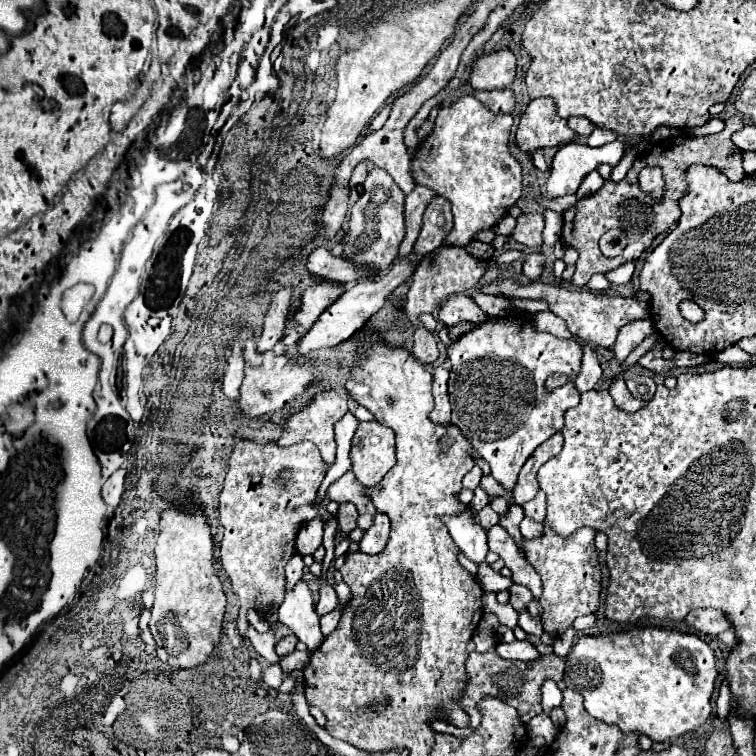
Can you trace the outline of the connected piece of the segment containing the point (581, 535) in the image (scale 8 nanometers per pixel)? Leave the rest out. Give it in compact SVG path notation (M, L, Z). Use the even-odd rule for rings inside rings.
M544 527L544 535L538 539L524 539L524 553L530 565L540 573L544 593L540 597L542 605L542 625L552 637L560 637L576 617L598 611L602 597L602 567L598 549L594 545L594 529L578 529L572 537L564 539L552 529Z

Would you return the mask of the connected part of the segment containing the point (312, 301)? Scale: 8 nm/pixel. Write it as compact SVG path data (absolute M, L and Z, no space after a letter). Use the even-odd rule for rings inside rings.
M318 283L314 287L308 287L302 295L302 305L300 309L294 313L294 321L298 325L294 325L294 329L304 335L312 323L320 317L320 313L332 305L336 301L336 297L340 297L344 293L344 287L342 285L336 285L336 283Z

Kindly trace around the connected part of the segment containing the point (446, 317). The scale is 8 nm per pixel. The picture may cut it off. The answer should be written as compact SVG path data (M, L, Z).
M458 293L444 303L440 307L440 311L438 311L438 319L446 327L458 325L462 321L470 321L470 323L482 323L482 321L486 321L482 309L474 303L472 297L468 297L464 293Z

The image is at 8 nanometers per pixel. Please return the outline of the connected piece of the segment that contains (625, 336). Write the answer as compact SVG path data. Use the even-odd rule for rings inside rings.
M642 319L642 321L632 321L628 325L624 325L624 329L620 329L616 345L614 345L614 355L624 361L646 337L654 335L656 327L652 319Z

